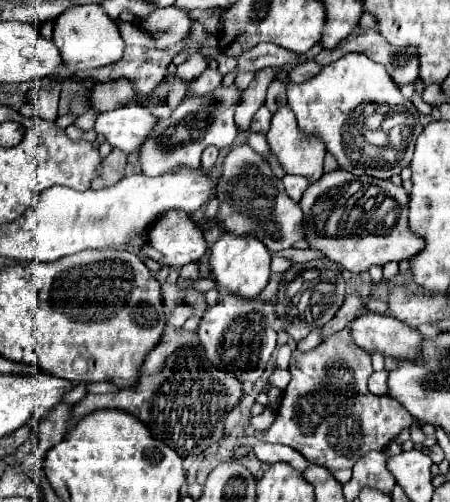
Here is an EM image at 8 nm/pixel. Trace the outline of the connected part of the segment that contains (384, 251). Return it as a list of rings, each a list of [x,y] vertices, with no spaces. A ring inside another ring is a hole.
[[[333,170],[329,174],[323,174],[321,180],[313,182],[309,190],[305,190],[301,198],[301,208],[303,208],[303,218],[305,218],[305,236],[307,242],[313,250],[323,252],[329,260],[337,262],[341,268],[351,270],[351,272],[365,272],[369,266],[377,264],[383,266],[387,262],[401,262],[407,258],[417,256],[425,248],[425,240],[421,236],[415,236],[409,230],[409,220],[407,220],[407,210],[409,210],[409,194],[405,192],[403,186],[395,186],[391,180],[379,180],[379,178],[369,178],[369,176],[353,176],[347,170]],[[347,184],[375,184],[383,192],[387,192],[389,198],[393,198],[399,206],[399,218],[393,228],[389,228],[385,234],[369,234],[369,232],[353,232],[347,228],[349,222],[349,204],[347,204]],[[345,202],[343,212],[339,212],[339,204]]]

